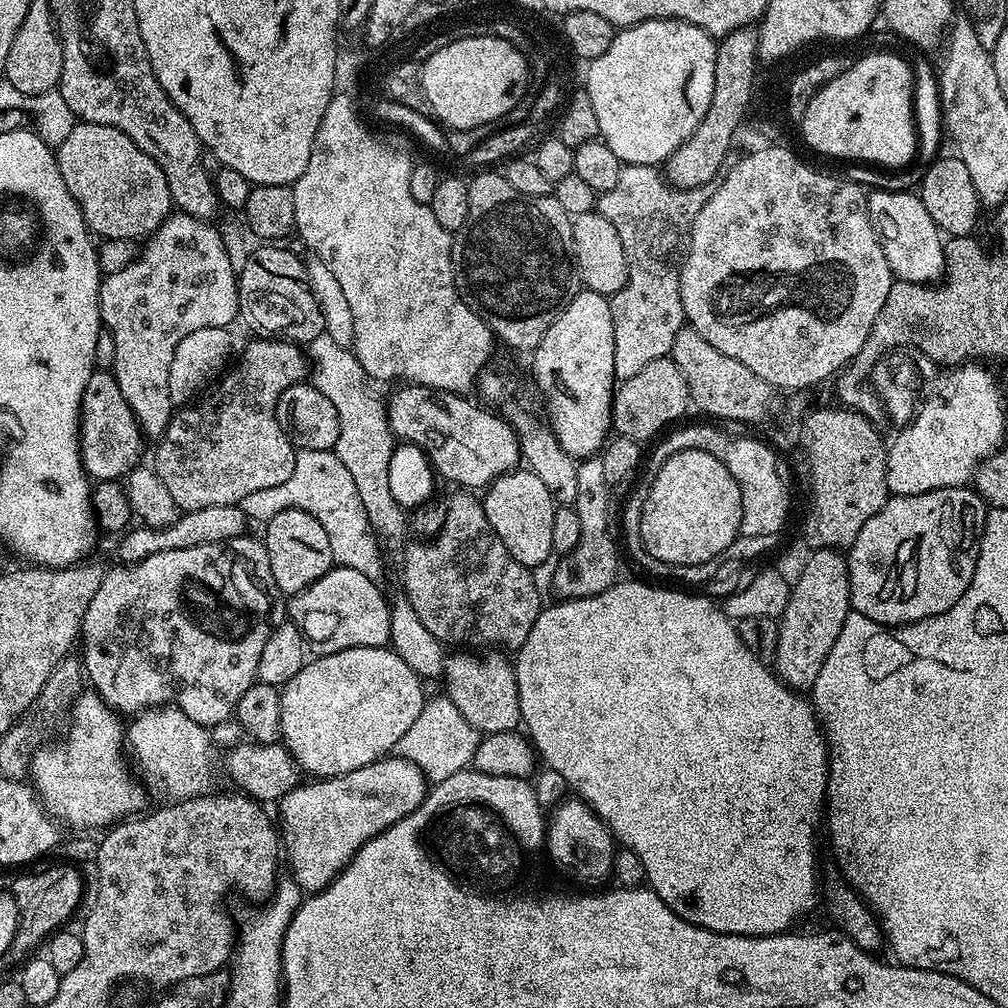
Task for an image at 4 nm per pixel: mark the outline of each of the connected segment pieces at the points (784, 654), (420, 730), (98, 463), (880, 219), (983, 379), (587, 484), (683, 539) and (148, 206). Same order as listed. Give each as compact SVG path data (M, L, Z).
M817 548L813 551L802 576L791 585L791 592L785 610L778 617L778 644L774 659L776 677L794 692L807 693L814 685L822 670L822 662L826 662L826 654L830 654L830 646L842 634L842 622L846 622L848 613L852 611L850 598L850 582L848 581L848 562L843 551L835 548Z
M447 695L429 697L410 729L396 743L395 755L414 762L431 783L437 784L471 765L475 759L481 735L466 722Z
M108 370L93 371L86 382L84 397L80 403L80 460L84 471L93 481L123 481L141 463L146 437L140 431L140 423L130 410L130 402L122 398L116 377Z
M872 190L867 193L867 198L868 213L893 277L915 284L931 285L939 281L944 274L944 240L926 206L922 206L919 195L912 190Z
M965 362L952 366L936 384L936 389L928 397L921 399L918 411L887 445L888 450L888 490L893 496L913 496L926 494L930 490L958 488L971 481L976 465L991 456L1000 447L1000 439L1005 436L1004 396L996 385L996 380L984 369L980 362Z
M599 455L581 459L576 465L576 473L578 495L574 507L578 522L582 522L582 538L572 552L563 553L557 559L560 561L552 572L552 588L560 600L577 600L602 594L617 583L617 572L622 563L621 557L616 557L616 544L612 541L612 528L608 525L608 507L612 500L607 496L610 485L606 482Z
M678 450L678 454L670 454L670 458L666 458L666 462L662 462L655 469L656 477L652 480L652 485L648 488L648 496L643 497L644 505L642 506L642 526L640 527L640 544L650 555L656 560L661 560L665 566L674 564L701 564L702 562L710 562L710 558L715 556L723 556L725 550L733 544L741 535L742 525L744 523L744 507L742 506L742 490L738 490L738 482L734 482L734 474L730 474L730 470L726 470L726 466L722 466L722 462L718 462L718 458L714 458L714 454L710 454L706 450Z
M78 122L66 142L55 149L55 154L66 190L70 190L74 202L78 202L88 231L97 237L140 242L172 215L174 205L170 186L166 186L166 174L162 174L158 162L138 150L122 130Z

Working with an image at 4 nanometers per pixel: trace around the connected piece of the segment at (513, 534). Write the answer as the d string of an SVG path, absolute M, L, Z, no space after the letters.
M517 470L500 477L488 485L482 496L482 503L486 522L490 522L494 534L502 538L502 546L510 550L510 558L514 558L514 562L529 570L536 570L539 564L547 562L548 556L553 555L550 529L554 527L554 514L558 505L538 474Z

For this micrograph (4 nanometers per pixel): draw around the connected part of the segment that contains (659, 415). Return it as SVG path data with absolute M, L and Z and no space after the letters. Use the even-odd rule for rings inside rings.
M665 358L658 362L650 362L650 366L638 370L634 378L623 381L615 389L612 397L612 428L615 435L647 442L651 436L659 437L665 429L675 425L675 420L687 408L690 408L690 397L686 378L682 378L676 363L670 358Z

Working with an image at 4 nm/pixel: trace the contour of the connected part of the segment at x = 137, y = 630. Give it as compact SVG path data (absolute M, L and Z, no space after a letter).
M251 534L236 536L231 540L230 547L227 543L194 546L183 554L164 554L159 557L158 562L133 564L127 570L128 576L105 575L98 586L98 594L90 598L90 606L86 606L86 614L80 619L82 644L84 640L84 668L88 671L89 682L92 683L89 685L120 714L139 714L145 708L175 706L182 710L182 714L186 714L186 718L205 726L220 724L228 719L231 721L236 704L250 690L252 684L257 683L256 671L262 646L266 646L274 627L273 621L268 621L268 615L272 612L272 595L277 595L278 589L274 582L274 574L270 574L270 554L266 554L263 539L256 537L255 540Z

